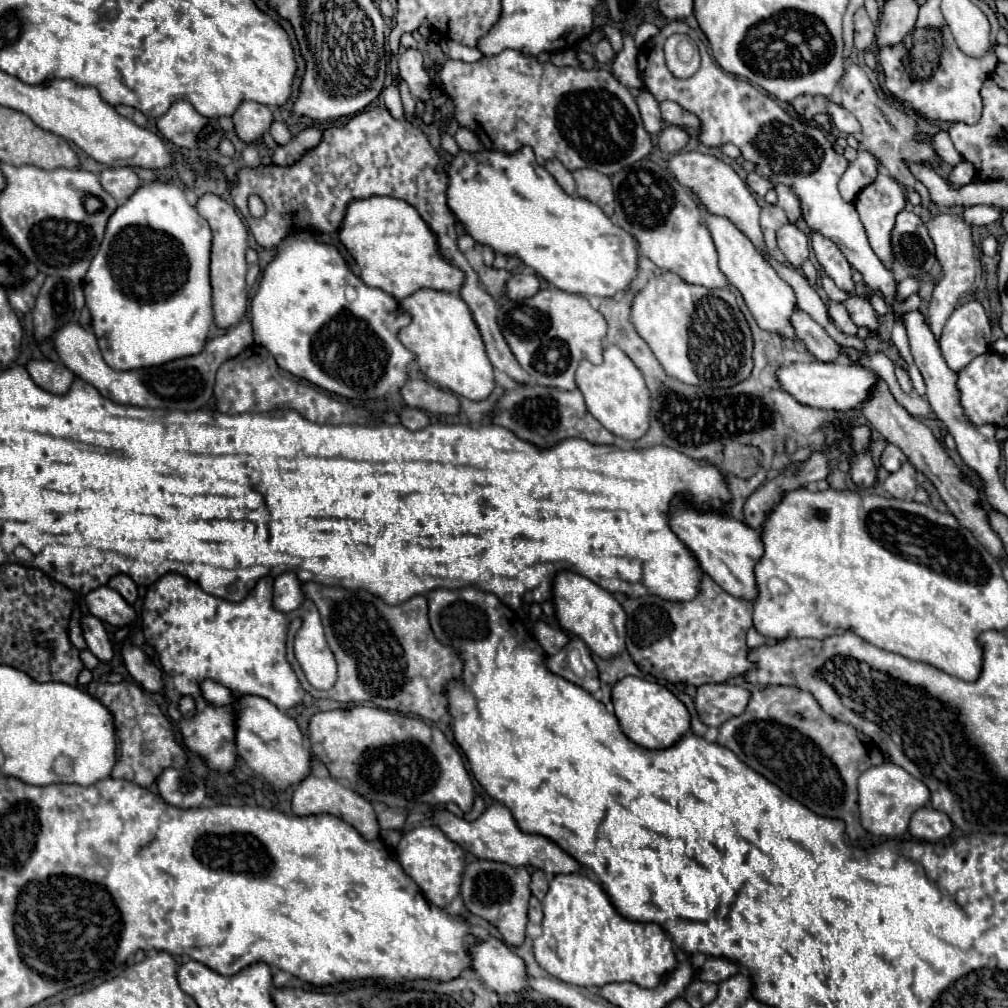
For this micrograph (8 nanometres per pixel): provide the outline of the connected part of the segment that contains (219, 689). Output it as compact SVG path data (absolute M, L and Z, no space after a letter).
M205 681L201 683L201 689L203 689L203 695L205 699L211 703L211 705L229 705L233 701L231 697L231 691L215 681Z

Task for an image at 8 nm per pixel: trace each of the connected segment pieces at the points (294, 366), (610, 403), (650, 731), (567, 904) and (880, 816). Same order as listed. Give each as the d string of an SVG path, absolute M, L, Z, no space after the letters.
M295 235L295 239L285 239L277 247L277 255L267 265L251 301L251 323L255 343L263 345L281 369L349 399L369 401L399 391L407 381L405 367L415 359L415 355L397 339L397 331L409 323L409 315L399 311L397 301L391 295L367 287L355 277L333 245L317 243L311 235Z
M607 345L603 349L603 363L593 365L591 361L581 361L575 371L577 389L583 393L587 411L613 435L625 439L639 439L647 433L647 407L651 407L651 397L647 395L647 387L641 371L619 351L615 345Z
M639 677L621 679L613 687L613 705L623 733L633 743L651 751L673 747L691 729L691 717L687 707L665 687L651 681L643 681Z
M569 873L569 875L555 875L549 883L549 891L543 899L543 935L533 941L533 951L537 963L553 977L561 979L569 985L579 987L601 987L605 983L621 983L629 981L639 987L651 989L657 987L667 973L671 973L677 965L673 943L667 933L657 923L635 923L629 921L613 909L607 893L601 889L599 883L589 879L583 873Z
M883 763L869 767L859 777L859 813L861 825L871 835L883 837L901 837L907 831L909 817L915 809L929 803L929 791L923 781L907 773L903 767L893 763Z

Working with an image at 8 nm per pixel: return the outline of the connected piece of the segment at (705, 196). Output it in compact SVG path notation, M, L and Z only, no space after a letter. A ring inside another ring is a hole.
M681 151L681 153L671 155L669 171L679 183L683 183L685 187L689 187L697 193L699 201L707 207L709 213L729 217L751 239L751 243L755 245L755 249L761 255L767 253L767 247L763 243L763 233L759 227L761 209L759 209L753 193L749 191L747 183L741 181L741 177L733 171L731 165L727 165L723 159L713 157L713 155L705 155L705 153L697 153L697 151L687 151L687 153Z

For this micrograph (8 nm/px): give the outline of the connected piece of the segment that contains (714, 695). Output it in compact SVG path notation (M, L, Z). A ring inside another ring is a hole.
M701 685L697 689L695 709L707 727L719 727L727 719L741 715L747 707L747 699L749 691L739 685Z

